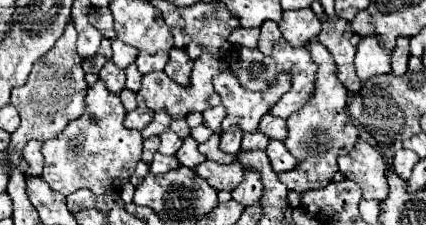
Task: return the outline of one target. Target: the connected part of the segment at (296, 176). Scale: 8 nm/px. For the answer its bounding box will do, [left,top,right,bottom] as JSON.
[280,43,358,193]

